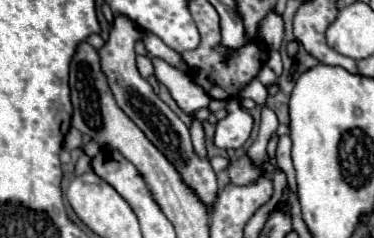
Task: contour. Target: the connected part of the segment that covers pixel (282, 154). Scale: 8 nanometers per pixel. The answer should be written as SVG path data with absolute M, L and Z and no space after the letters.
M281 135L281 137L279 137L279 145L277 145L277 163L279 163L279 167L287 173L289 189L291 189L291 191L297 191L295 169L293 169L293 163L291 163L291 139L289 139L289 135Z

